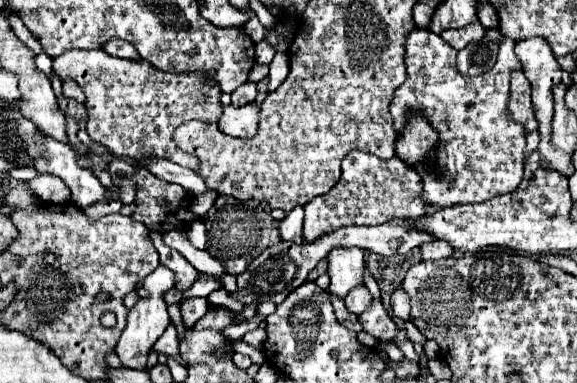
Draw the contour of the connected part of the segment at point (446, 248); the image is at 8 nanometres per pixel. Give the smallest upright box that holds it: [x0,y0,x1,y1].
[419,239,453,261]

